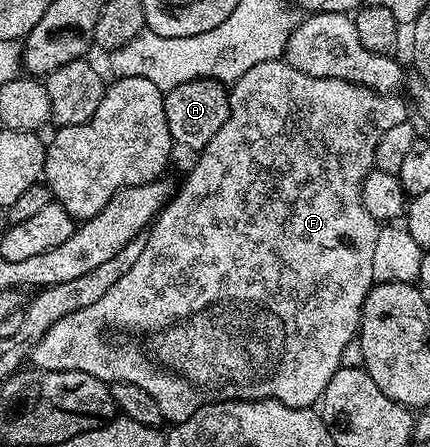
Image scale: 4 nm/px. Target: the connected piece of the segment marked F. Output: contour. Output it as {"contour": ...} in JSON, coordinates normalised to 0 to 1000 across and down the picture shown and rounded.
{"contour":[[[658,132],[598,141],[598,150],[579,150],[579,159],[570,159],[570,168],[560,168],[560,177],[551,177],[535,192],[533,215],[537,221],[533,266],[523,266],[514,293],[505,293],[505,302],[495,302],[495,311],[486,311],[481,327],[460,345],[463,362],[437,383],[426,414],[421,405],[398,447],[388,452],[386,463],[360,488],[333,539],[333,559],[328,573],[319,579],[319,588],[309,588],[309,597],[300,597],[300,606],[291,606],[291,615],[281,615],[281,624],[272,624],[272,633],[263,633],[263,642],[253,642],[253,651],[244,651],[244,660],[235,660],[235,669],[226,669],[226,678],[207,678],[207,687],[188,687],[160,705],[151,705],[147,714],[133,714],[133,723],[123,723],[114,732],[109,747],[84,767],[72,785],[67,808],[79,823],[102,826],[105,830],[142,830],[144,826],[151,830],[198,830],[207,839],[226,839],[226,848],[251,857],[270,852],[319,857],[319,866],[347,875],[347,884],[356,884],[356,893],[365,893],[365,911],[374,911],[374,928],[381,944],[388,946],[414,946],[440,937],[440,928],[449,928],[449,919],[458,919],[470,906],[484,906],[498,897],[642,897],[644,902],[663,902],[663,911],[719,915],[749,890],[765,848],[774,848],[774,839],[798,817],[798,787],[828,761],[835,725],[844,711],[844,680],[872,629],[867,562],[877,562],[877,535],[881,532],[886,503],[884,497],[867,490],[867,481],[858,481],[858,472],[849,472],[849,454],[840,450],[840,418],[847,400],[872,376],[872,340],[877,338],[877,320],[886,320],[886,302],[895,302],[895,293],[907,293],[912,284],[923,284],[923,275],[949,268],[951,235],[940,219],[937,228],[928,213],[879,208],[849,197],[844,190],[812,186],[802,177],[709,168],[684,154],[681,148],[670,145],[665,134]]]}

